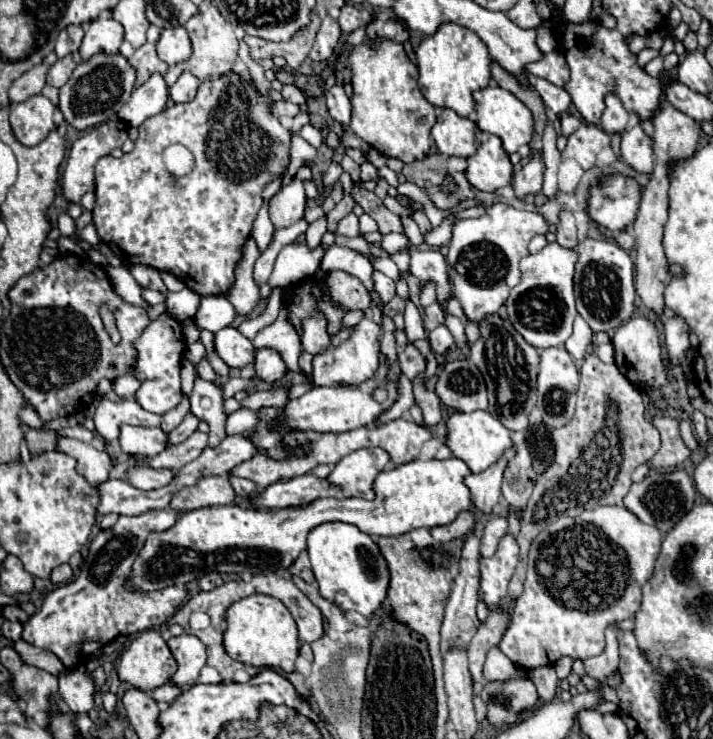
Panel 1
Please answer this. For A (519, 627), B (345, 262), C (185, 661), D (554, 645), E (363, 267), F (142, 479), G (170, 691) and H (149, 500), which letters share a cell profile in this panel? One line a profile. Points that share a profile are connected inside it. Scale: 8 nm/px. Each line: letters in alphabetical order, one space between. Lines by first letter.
A D
B E
C
F
G
H

